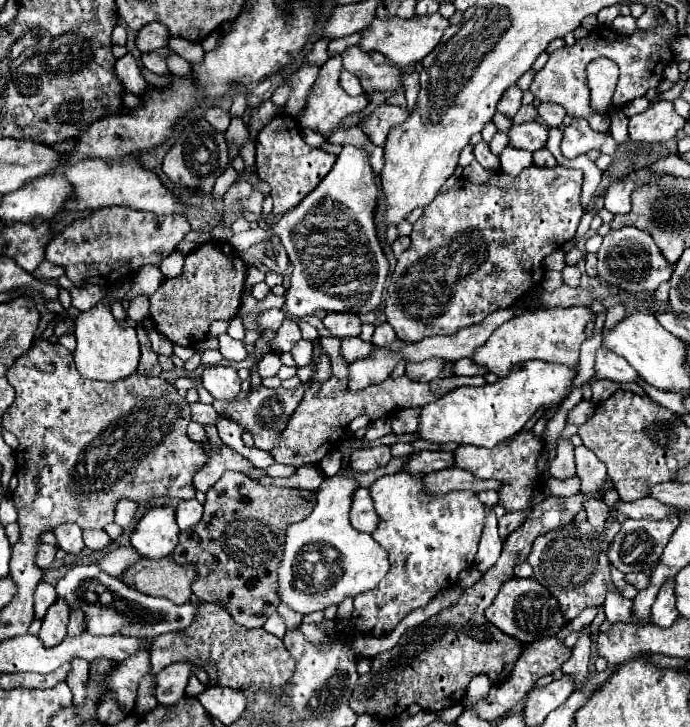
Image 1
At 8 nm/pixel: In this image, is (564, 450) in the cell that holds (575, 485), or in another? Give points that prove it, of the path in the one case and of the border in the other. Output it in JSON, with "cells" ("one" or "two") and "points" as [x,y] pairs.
{"cells":"two","points":[[551,478],[559,481],[566,481],[567,479],[574,477],[576,474]]}

